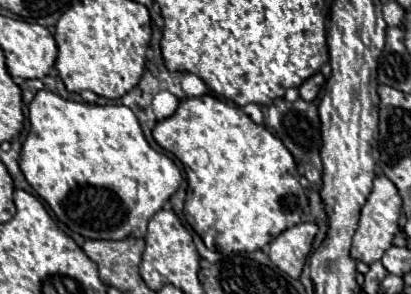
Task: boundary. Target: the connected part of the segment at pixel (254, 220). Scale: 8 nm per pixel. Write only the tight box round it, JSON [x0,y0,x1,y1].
[153,95,307,253]

